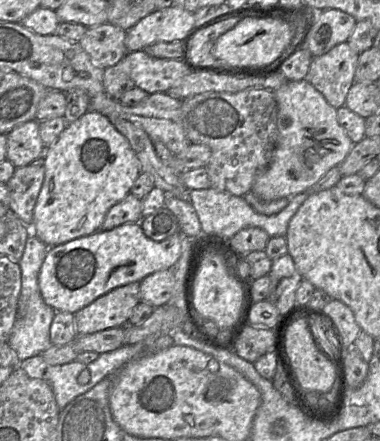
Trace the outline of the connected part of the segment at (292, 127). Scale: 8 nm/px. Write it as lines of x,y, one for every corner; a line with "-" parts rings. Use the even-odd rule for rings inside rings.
306,79
286,81
274,92
278,110
277,143
268,165
260,171
253,182
251,191
263,201
274,201
293,197
299,193
311,192
313,186
333,167
339,166
354,146
337,119
337,109

